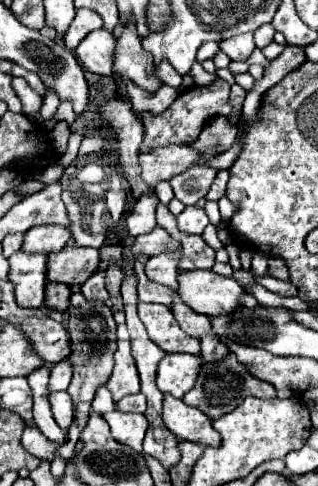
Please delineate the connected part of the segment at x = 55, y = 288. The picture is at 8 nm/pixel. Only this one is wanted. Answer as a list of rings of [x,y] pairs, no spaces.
[[[47,283],[47,303],[45,307],[49,307],[51,311],[67,311],[69,309],[69,297],[71,297],[71,289],[67,285],[61,283]]]

